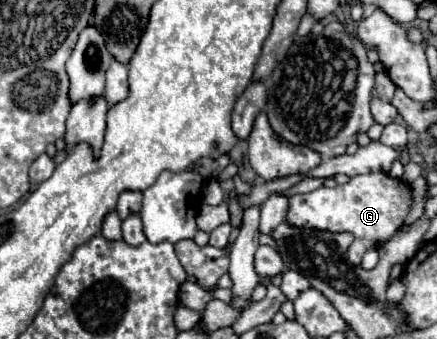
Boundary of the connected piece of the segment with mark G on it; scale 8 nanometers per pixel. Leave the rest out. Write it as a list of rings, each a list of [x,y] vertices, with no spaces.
[[[384,171],[354,175],[344,185],[336,185],[334,189],[320,187],[306,195],[294,195],[288,201],[288,223],[296,227],[314,227],[326,231],[352,231],[354,243],[348,249],[348,259],[354,265],[360,265],[362,255],[372,249],[380,247],[394,235],[412,207],[412,193],[408,183],[402,179],[394,179]]]

